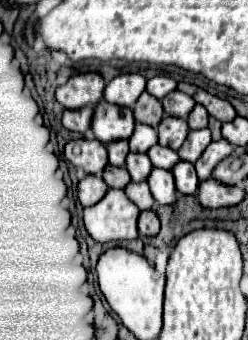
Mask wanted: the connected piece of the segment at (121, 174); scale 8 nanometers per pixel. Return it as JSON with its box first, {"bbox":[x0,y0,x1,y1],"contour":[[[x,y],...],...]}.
{"bbox":[102,164,130,190],"contour":[[[108,164],[102,172],[102,178],[104,182],[110,186],[110,188],[120,188],[124,190],[128,184],[130,184],[130,174],[126,168],[116,168],[112,164]]]}

